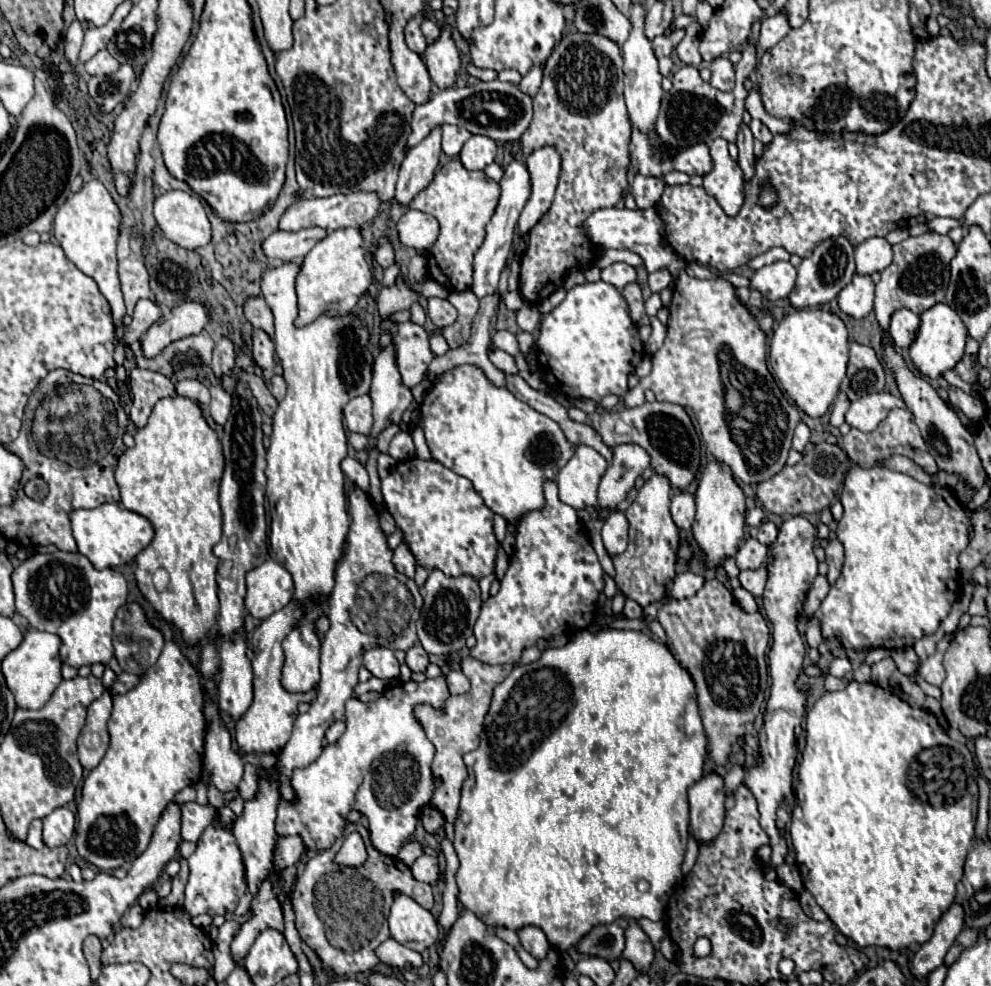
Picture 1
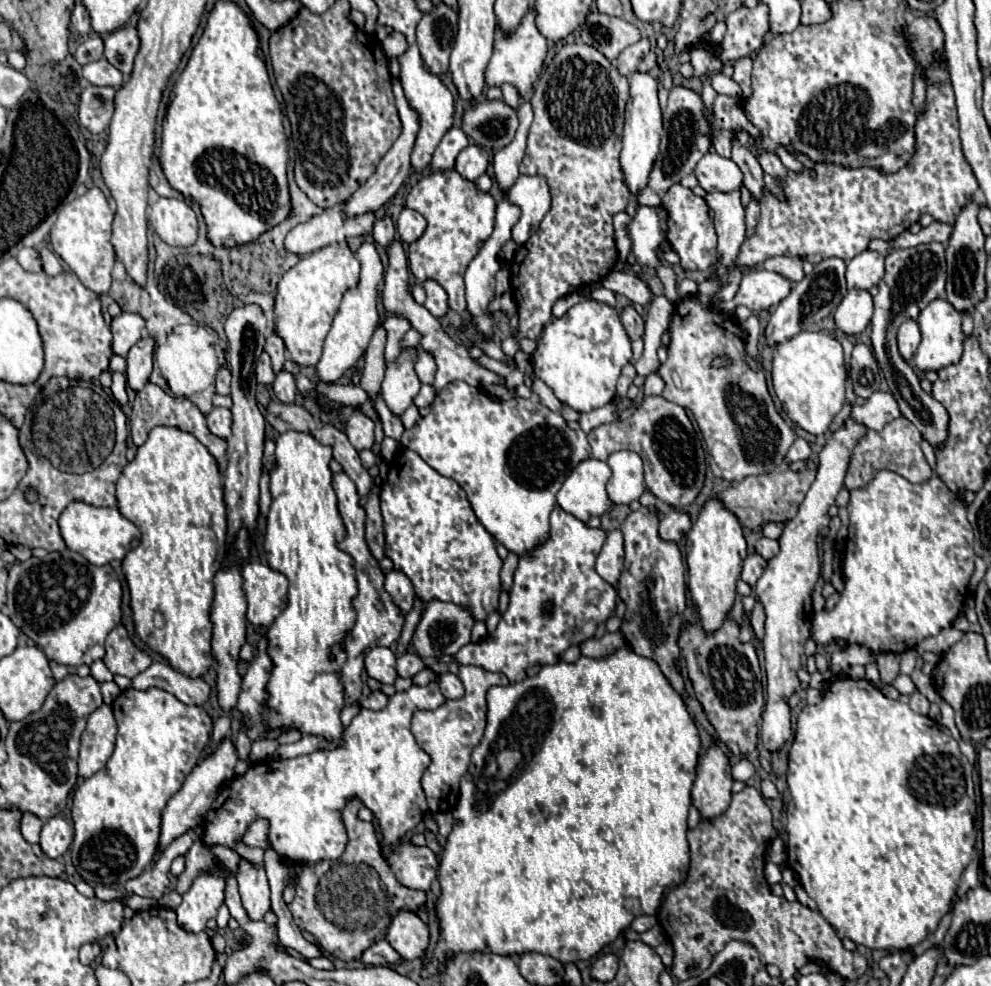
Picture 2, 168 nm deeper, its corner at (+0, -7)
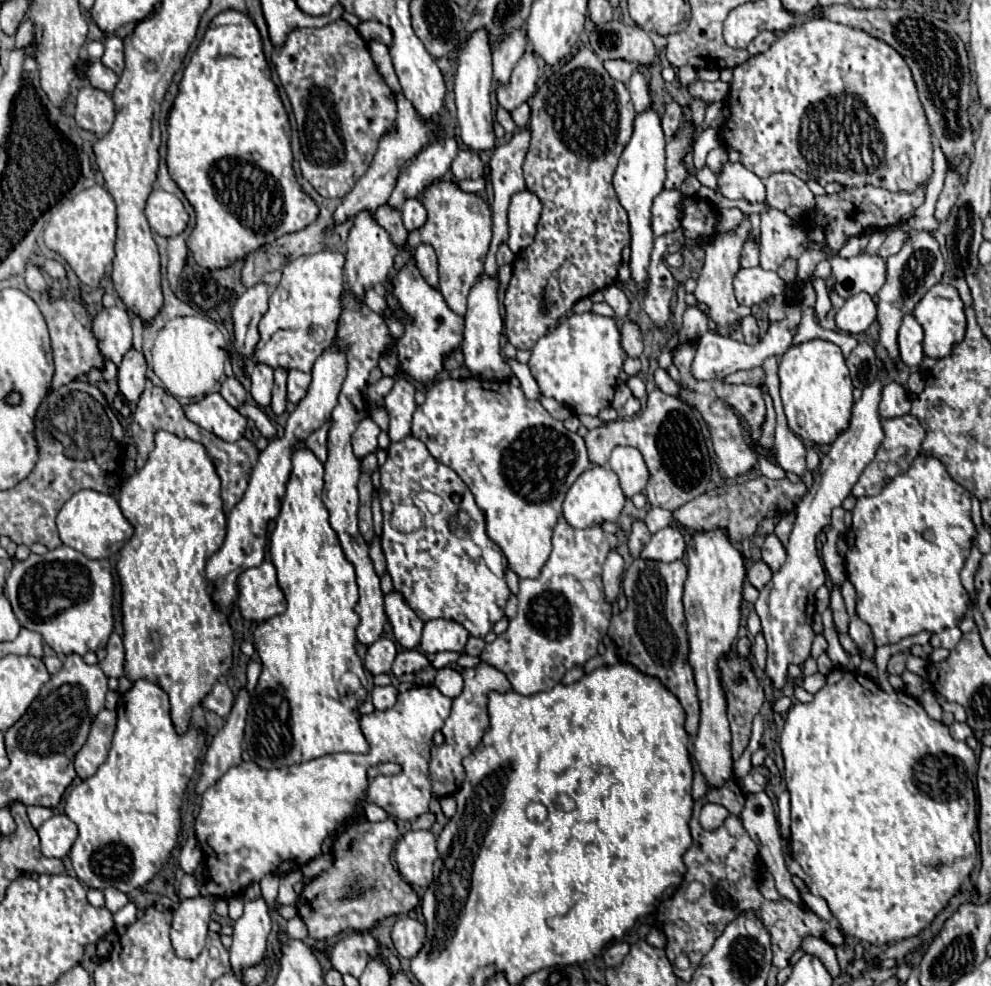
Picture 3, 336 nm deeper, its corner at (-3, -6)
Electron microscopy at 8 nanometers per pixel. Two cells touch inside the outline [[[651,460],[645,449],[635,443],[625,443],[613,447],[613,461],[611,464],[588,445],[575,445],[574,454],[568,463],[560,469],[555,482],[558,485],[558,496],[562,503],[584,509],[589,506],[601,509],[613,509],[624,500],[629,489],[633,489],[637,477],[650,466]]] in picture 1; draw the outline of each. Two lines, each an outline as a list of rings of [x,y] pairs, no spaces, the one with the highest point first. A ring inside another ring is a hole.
[[[635,443],[613,447],[613,461],[604,473],[597,489],[598,505],[601,509],[613,509],[624,500],[629,489],[633,489],[637,477],[650,466],[651,460],[645,449]]]
[[[575,445],[574,454],[568,463],[560,469],[555,482],[558,485],[558,496],[562,503],[574,507],[574,509],[584,509],[589,506],[594,508],[598,505],[597,489],[604,473],[608,470],[609,464],[606,459],[588,445]]]

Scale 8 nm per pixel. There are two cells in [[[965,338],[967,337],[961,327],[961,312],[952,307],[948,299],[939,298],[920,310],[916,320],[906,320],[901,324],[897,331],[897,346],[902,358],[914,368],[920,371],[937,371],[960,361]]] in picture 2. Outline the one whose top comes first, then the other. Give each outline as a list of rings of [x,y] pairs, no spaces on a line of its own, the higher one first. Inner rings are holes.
[[[948,299],[932,300],[931,304],[920,310],[916,323],[920,328],[921,341],[912,361],[914,368],[920,371],[937,371],[960,361],[963,354],[964,339],[967,337],[962,332],[961,312],[952,307]]]
[[[906,320],[897,331],[897,346],[900,355],[906,362],[912,364],[914,355],[920,345],[921,332],[916,320]]]

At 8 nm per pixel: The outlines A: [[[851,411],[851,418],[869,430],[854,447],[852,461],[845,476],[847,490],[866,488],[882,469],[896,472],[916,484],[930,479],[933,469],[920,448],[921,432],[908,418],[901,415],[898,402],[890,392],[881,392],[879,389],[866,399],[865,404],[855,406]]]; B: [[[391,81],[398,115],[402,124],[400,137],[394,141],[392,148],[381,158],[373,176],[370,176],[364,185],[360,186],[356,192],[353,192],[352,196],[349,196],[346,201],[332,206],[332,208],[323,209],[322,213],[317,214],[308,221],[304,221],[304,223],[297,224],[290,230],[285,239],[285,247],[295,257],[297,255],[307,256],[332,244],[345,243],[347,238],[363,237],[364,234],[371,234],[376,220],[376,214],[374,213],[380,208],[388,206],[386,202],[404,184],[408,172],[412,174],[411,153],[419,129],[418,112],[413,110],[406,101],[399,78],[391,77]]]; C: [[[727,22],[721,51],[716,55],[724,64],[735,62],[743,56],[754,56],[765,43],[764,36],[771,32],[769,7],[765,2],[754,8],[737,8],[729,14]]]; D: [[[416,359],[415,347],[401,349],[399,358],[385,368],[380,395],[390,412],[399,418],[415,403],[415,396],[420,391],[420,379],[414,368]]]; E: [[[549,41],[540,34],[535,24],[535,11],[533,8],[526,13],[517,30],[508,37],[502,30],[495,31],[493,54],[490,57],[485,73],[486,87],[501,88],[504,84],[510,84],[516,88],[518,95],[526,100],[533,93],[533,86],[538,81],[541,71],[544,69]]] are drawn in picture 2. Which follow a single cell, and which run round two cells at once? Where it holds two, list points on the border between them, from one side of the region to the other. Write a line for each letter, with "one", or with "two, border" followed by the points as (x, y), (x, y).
A: two, border (900, 415), (888, 421), (878, 430), (869, 429)
B: two, border (345, 201), (344, 210), (350, 216), (366, 211), (374, 212)
C: one
D: one
E: one

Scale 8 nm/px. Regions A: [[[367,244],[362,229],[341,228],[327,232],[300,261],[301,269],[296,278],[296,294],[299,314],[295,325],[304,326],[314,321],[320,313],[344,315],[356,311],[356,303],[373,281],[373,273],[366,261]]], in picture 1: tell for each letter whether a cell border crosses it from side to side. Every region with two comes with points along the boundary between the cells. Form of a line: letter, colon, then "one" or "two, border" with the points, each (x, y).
A: one

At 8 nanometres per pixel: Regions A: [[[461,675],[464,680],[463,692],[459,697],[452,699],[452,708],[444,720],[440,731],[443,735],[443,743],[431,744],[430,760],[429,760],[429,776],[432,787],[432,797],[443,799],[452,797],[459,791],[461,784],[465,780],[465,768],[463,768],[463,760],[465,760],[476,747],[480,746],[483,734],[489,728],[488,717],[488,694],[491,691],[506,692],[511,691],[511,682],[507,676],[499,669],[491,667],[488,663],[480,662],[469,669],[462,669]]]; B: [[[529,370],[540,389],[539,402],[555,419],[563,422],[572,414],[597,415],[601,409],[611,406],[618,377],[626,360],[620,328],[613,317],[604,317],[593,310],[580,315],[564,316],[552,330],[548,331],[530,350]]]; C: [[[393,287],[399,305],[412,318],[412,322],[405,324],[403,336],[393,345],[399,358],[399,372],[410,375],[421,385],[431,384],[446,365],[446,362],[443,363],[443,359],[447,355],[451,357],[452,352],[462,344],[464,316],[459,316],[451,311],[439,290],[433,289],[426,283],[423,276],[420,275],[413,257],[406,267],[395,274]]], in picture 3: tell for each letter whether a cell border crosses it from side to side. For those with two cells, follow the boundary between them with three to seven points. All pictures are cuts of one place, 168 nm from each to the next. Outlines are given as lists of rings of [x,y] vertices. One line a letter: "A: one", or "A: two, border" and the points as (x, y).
A: one
B: two, border (540, 396), (542, 394), (545, 397), (551, 396), (574, 412)
C: one

